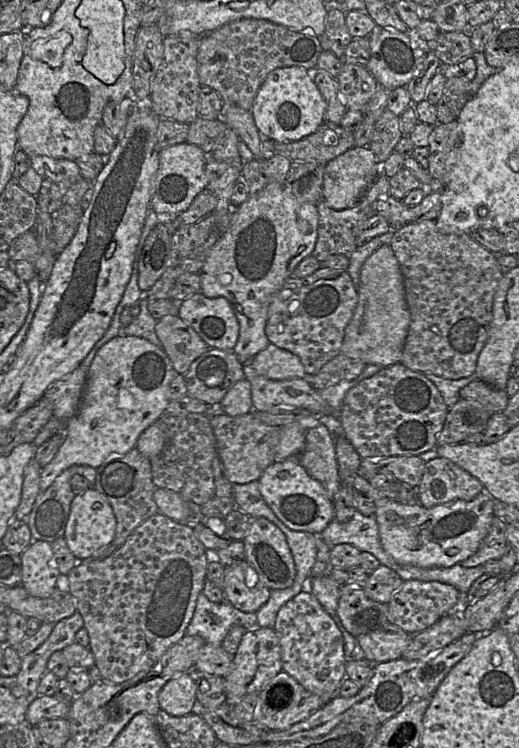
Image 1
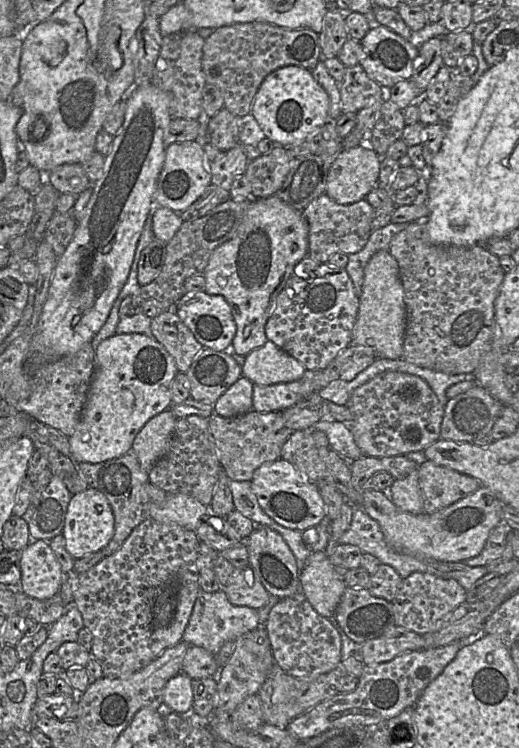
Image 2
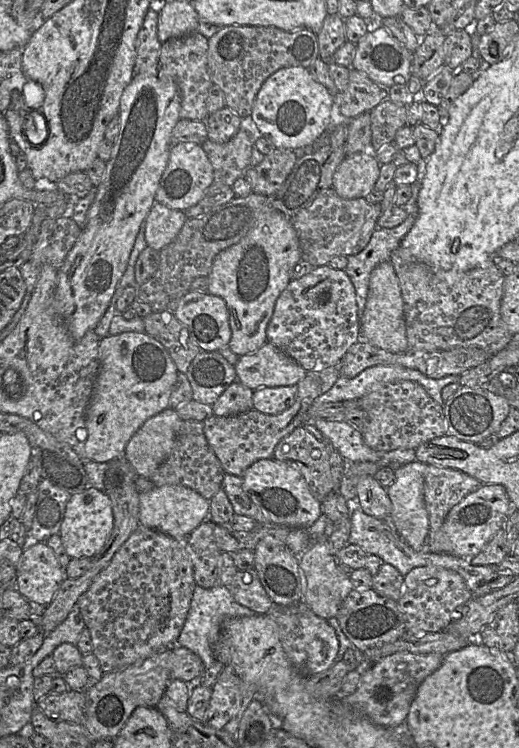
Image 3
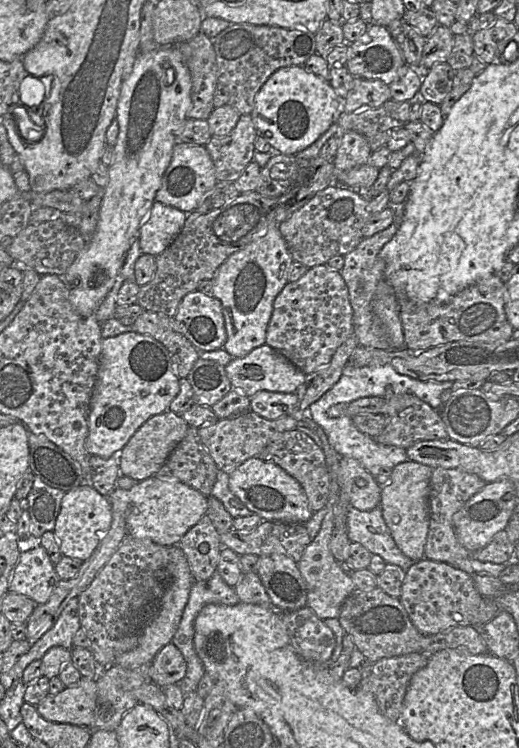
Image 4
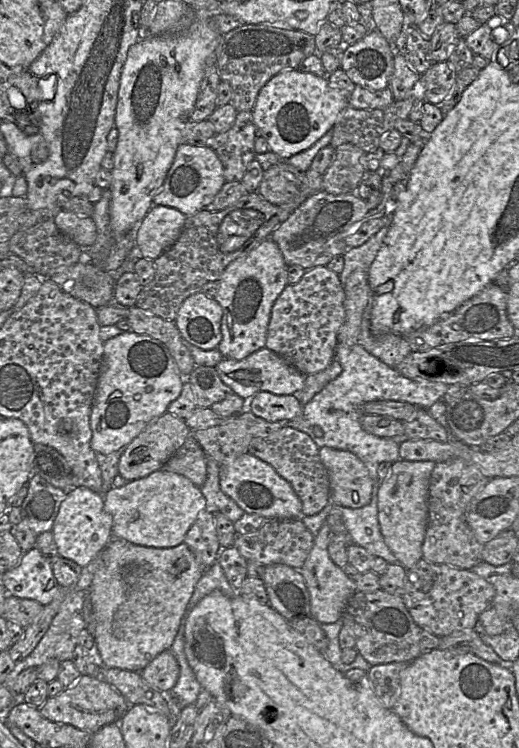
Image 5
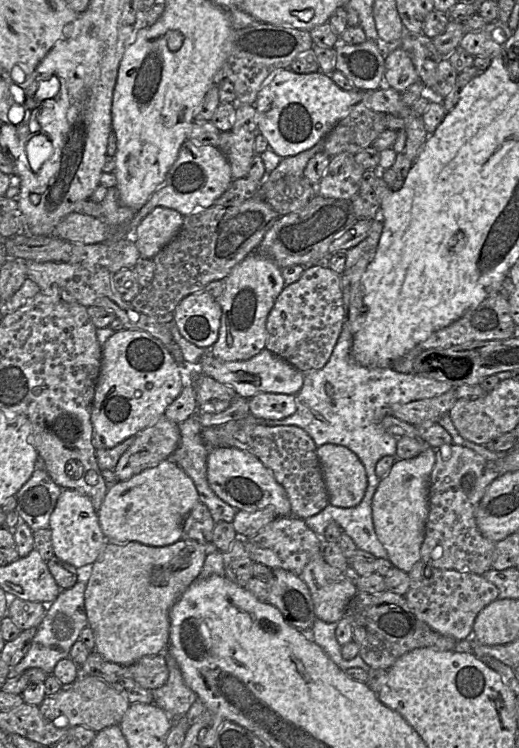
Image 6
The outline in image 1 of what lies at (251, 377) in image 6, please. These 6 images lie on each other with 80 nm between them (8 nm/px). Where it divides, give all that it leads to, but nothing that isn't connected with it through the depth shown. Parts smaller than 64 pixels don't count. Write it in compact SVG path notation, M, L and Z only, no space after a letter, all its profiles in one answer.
M269 343L250 362L250 375L270 380L308 379L304 365L295 354Z

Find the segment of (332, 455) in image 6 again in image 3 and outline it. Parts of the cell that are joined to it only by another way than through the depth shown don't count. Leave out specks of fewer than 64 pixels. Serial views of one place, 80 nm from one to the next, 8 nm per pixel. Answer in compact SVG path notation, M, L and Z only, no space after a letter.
M362 476L356 489L359 505L364 513L386 521L390 520L391 500L387 495L387 490L374 476Z

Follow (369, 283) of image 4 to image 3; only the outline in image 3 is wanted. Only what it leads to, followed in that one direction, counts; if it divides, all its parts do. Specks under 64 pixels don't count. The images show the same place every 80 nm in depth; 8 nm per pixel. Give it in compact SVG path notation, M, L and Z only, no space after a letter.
M422 180L411 184L412 194L404 204L406 219L392 228L377 227L365 248L355 255L347 256L347 266L344 269L355 288L359 317L364 311L369 293L370 274L382 262L391 261L391 253L400 246L400 241L412 228L418 215L418 194Z

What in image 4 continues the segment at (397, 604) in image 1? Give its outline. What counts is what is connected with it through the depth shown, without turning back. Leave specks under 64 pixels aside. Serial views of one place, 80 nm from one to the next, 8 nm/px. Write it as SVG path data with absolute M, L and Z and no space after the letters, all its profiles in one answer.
M426 558L414 563L405 572L399 600L412 624L424 635L440 633L457 626L469 626L483 597L472 577L448 563Z

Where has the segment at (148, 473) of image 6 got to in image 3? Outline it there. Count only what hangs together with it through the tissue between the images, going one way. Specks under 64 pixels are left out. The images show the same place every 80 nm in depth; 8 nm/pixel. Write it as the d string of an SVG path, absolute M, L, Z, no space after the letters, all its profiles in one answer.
M181 485L155 486L150 491L139 493L141 525L165 533L177 539L186 539L203 521L208 519L209 501L195 490Z

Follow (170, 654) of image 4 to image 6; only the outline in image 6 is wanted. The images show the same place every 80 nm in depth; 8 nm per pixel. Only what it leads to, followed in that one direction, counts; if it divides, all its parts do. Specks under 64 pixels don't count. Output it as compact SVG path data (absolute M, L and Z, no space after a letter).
M163 655L145 656L127 668L132 678L142 688L151 691L164 686L169 677Z

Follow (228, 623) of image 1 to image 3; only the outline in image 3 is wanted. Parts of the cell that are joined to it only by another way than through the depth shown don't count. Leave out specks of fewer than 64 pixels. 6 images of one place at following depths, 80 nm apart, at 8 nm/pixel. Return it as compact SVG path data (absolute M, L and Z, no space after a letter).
M218 583L210 589L206 589L196 585L185 624L176 644L197 654L201 658L205 670L207 670L215 659L214 646L219 640L221 624L224 620L253 614L255 613L251 609L234 600L230 589L226 586Z

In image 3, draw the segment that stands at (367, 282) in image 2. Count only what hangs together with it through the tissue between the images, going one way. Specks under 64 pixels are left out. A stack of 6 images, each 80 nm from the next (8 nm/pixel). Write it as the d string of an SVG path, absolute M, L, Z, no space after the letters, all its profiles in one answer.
M391 261L377 265L370 274L367 302L360 316L360 340L392 353L409 350L404 320L404 304L399 281Z

